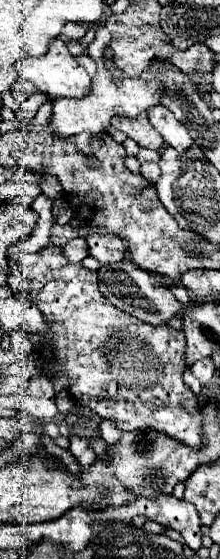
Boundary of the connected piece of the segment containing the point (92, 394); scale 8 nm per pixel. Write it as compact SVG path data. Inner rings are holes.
M48 243L42 251L32 255L16 257L24 275L32 279L30 291L22 295L24 301L32 301L44 315L48 323L46 335L54 341L50 349L42 351L42 371L48 375L66 373L72 377L70 393L78 405L92 409L100 417L114 419L122 431L142 431L154 429L168 437L178 439L190 447L202 447L202 405L198 403L196 395L184 385L182 373L186 369L184 353L186 353L186 339L182 331L172 329L170 325L148 325L134 315L126 315L118 307L114 307L98 289L96 273L88 271L82 263L70 263L60 247Z

